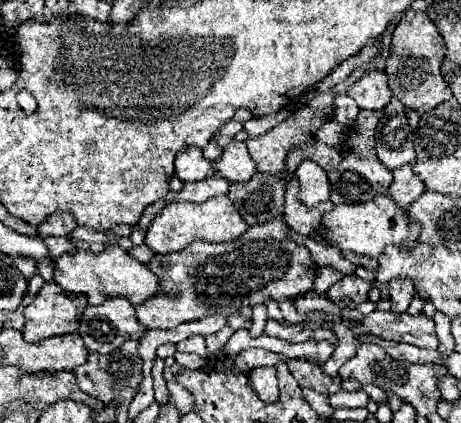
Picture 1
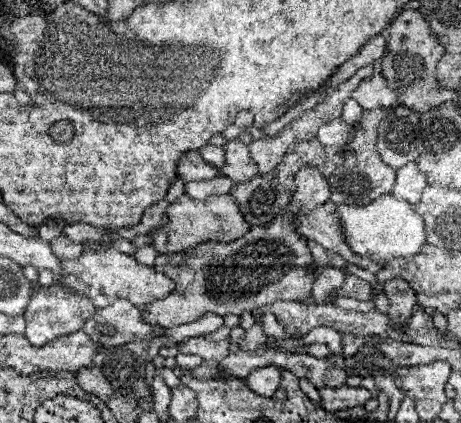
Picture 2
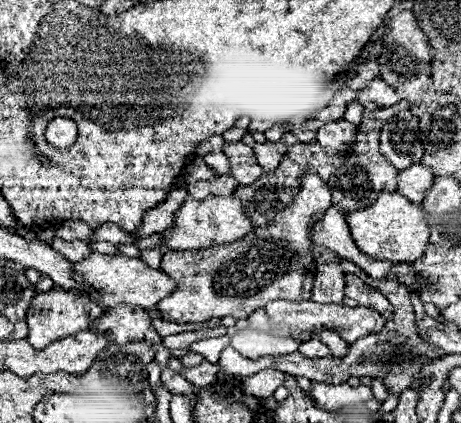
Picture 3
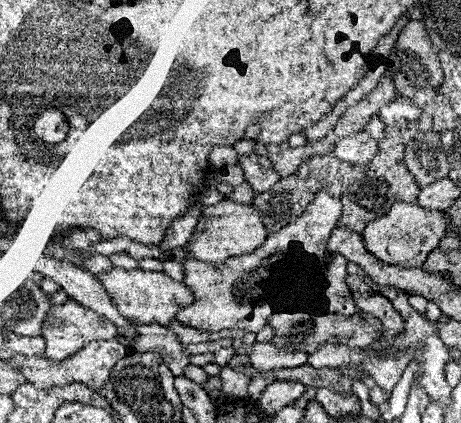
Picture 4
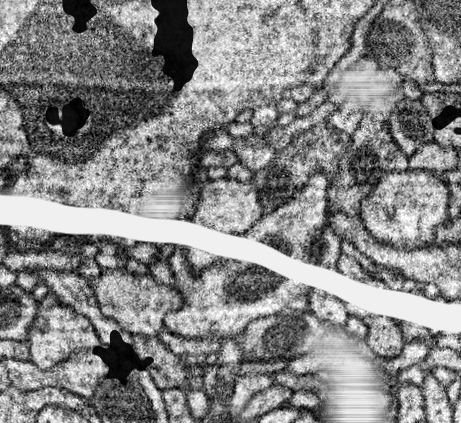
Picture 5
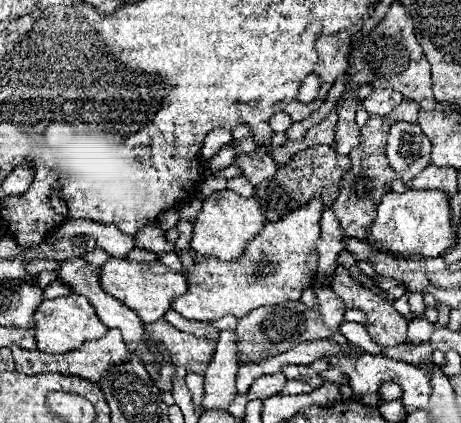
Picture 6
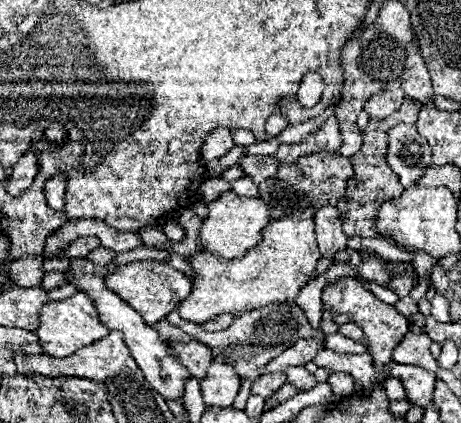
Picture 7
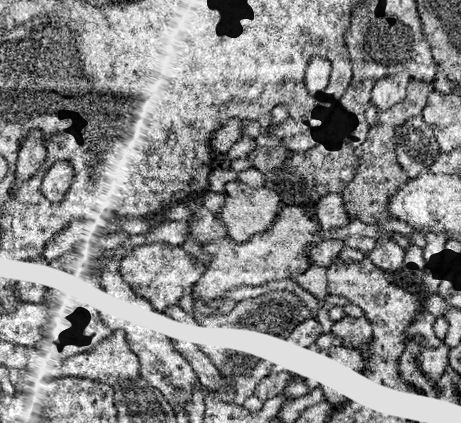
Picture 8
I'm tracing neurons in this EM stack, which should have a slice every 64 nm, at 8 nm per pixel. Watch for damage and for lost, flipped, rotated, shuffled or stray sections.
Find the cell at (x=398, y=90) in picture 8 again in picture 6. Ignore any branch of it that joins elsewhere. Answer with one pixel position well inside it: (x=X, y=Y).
(x=383, y=101)

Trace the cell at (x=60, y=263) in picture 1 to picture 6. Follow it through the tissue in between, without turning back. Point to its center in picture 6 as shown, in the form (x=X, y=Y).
(x=148, y=288)

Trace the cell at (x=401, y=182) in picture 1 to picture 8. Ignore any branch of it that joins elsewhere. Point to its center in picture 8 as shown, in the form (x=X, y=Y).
(x=459, y=162)

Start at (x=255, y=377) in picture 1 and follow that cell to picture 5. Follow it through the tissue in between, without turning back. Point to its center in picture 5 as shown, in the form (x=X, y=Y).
(x=275, y=397)

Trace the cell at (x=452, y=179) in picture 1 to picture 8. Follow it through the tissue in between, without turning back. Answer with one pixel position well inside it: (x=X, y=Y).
(x=457, y=124)

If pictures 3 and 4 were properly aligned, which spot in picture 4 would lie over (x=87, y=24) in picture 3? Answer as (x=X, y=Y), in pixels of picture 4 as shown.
(x=78, y=17)

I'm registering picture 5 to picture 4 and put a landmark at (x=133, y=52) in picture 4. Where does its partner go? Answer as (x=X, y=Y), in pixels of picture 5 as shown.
(x=142, y=47)

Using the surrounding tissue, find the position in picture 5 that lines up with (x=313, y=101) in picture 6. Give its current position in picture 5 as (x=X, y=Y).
(x=315, y=85)

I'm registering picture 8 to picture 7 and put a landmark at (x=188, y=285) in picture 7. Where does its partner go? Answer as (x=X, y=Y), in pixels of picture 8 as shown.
(x=195, y=269)

